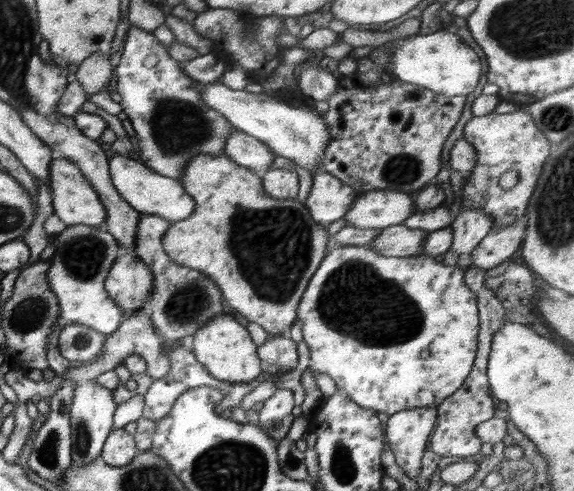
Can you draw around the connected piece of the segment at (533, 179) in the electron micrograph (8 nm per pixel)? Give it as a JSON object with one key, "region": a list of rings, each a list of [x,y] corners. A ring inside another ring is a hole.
{"region":[[[524,105],[510,113],[498,114],[492,111],[480,117],[472,117],[465,123],[463,139],[476,150],[476,167],[464,181],[460,204],[490,214],[494,218],[492,228],[502,228],[518,221],[525,215],[542,167],[550,157],[551,141],[538,131],[532,114]],[[506,171],[517,171],[518,183],[505,191],[498,181]]]}

